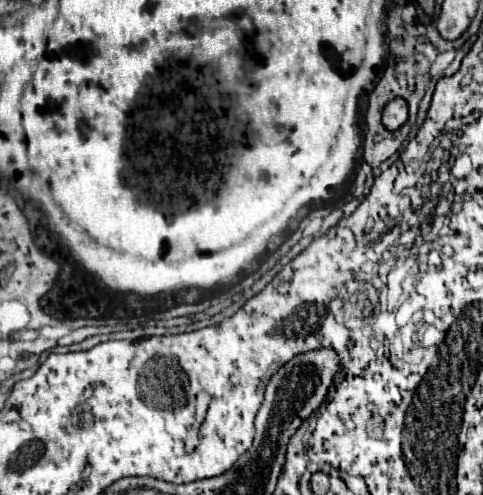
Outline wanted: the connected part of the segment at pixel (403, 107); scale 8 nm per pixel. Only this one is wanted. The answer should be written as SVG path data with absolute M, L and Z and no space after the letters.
M395 98L383 110L383 126L387 130L397 130L407 122L407 114L407 102L403 98Z

